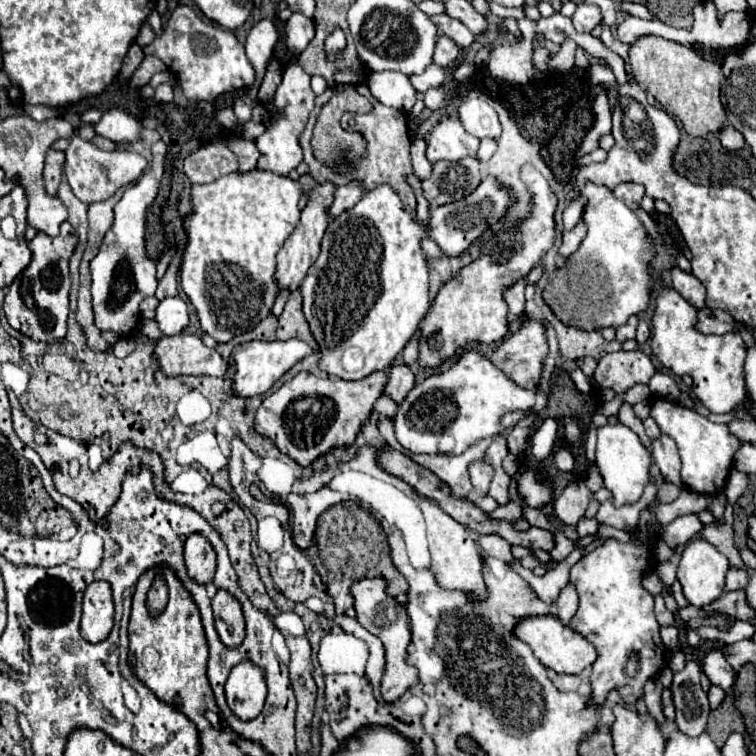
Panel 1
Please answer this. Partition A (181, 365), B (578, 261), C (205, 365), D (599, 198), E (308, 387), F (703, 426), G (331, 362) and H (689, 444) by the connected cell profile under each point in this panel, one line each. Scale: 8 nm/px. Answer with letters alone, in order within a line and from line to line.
A C
B D
E
F H
G

